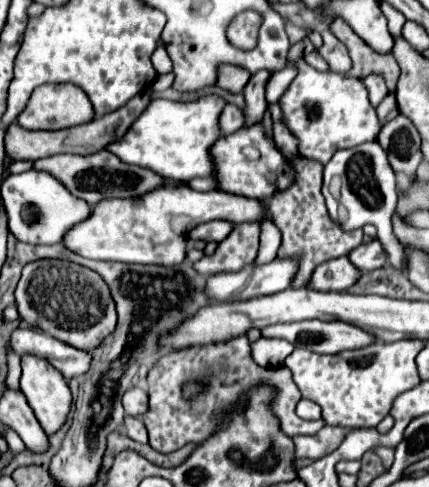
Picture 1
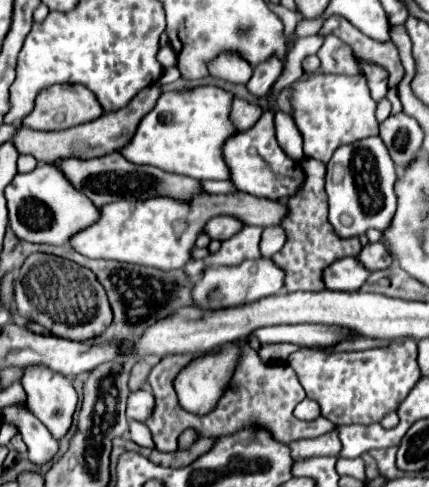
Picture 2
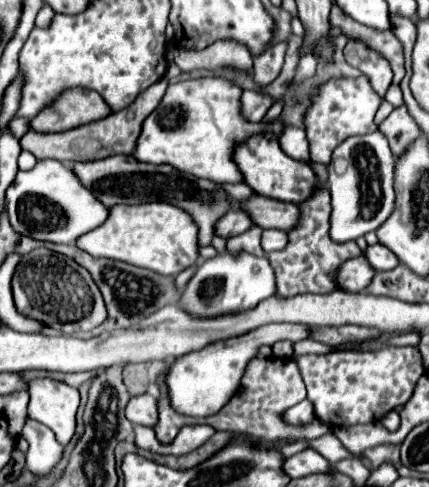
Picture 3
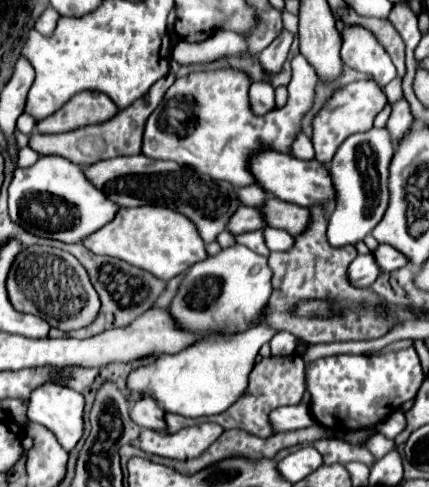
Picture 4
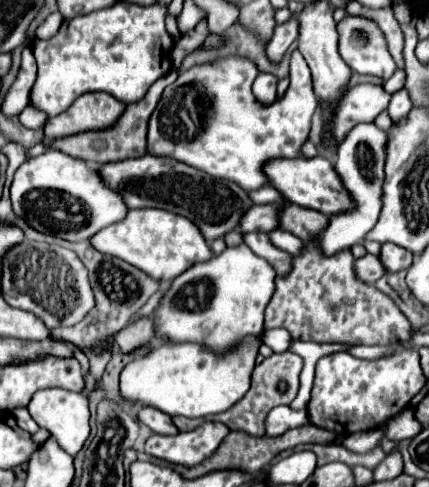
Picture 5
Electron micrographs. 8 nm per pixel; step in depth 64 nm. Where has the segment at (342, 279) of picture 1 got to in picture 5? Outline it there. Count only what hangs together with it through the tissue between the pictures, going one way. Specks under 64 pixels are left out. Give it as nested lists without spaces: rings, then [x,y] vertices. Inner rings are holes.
[[[374,254],[358,258],[354,266],[356,266],[356,276],[360,276],[360,280],[364,280],[366,284],[374,284],[384,274],[384,266]]]

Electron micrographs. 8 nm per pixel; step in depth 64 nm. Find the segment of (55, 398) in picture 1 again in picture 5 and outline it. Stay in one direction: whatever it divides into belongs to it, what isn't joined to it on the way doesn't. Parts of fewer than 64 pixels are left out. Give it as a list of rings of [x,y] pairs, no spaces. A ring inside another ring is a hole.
[[[48,388],[48,390],[40,390],[32,396],[30,404],[28,404],[28,412],[34,418],[34,422],[48,430],[56,442],[70,454],[76,456],[80,452],[80,448],[84,446],[84,440],[90,434],[90,412],[88,412],[88,398],[82,392],[70,392],[70,390],[62,390],[62,388]]]

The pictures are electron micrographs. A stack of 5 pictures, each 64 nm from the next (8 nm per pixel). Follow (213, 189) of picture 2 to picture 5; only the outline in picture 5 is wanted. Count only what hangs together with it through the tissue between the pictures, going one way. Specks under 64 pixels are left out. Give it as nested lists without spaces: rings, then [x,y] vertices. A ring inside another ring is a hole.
[[[264,186],[264,188],[258,188],[256,192],[248,192],[248,196],[252,196],[252,202],[254,204],[274,204],[274,202],[282,202],[282,196],[278,190],[274,190],[272,186]]]

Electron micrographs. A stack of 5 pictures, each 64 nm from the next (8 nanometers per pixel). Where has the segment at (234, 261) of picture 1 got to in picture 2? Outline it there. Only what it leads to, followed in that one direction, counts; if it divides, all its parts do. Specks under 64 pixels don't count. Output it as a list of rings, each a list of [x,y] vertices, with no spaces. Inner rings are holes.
[[[244,226],[236,236],[224,240],[216,254],[208,254],[202,260],[188,262],[186,272],[190,274],[190,278],[198,280],[200,272],[204,272],[204,268],[208,266],[236,266],[242,264],[244,260],[260,258],[258,250],[260,234],[262,234],[260,226]]]

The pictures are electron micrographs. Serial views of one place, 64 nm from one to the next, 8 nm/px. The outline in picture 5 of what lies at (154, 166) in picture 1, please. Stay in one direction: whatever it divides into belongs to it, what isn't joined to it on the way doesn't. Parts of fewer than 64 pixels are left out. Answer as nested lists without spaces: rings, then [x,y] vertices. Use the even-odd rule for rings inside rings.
[[[298,50],[292,52],[290,86],[282,100],[276,100],[270,106],[258,104],[258,100],[252,94],[252,82],[256,76],[258,76],[258,68],[242,56],[228,56],[228,58],[212,62],[212,64],[194,66],[194,68],[182,72],[176,78],[176,82],[164,90],[156,110],[150,116],[148,154],[172,156],[174,160],[180,160],[188,166],[204,170],[212,178],[232,180],[232,182],[240,184],[240,188],[244,188],[244,190],[258,190],[260,186],[268,184],[268,178],[262,172],[262,166],[272,158],[300,156],[300,148],[308,140],[310,118],[318,106],[318,98],[312,88],[310,68]]]

